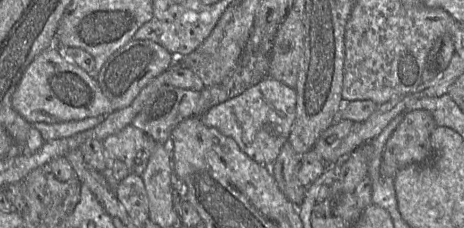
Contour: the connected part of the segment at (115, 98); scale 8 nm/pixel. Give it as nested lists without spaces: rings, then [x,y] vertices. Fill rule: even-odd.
[[[131,39],[104,63],[96,76],[100,88],[109,99],[113,111],[129,106],[141,89],[153,78],[167,70],[174,62],[174,55],[151,40]]]

